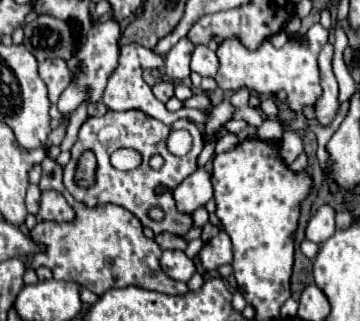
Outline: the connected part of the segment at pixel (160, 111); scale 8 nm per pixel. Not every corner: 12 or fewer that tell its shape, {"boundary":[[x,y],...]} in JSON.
{"boundary":[[125,45],[101,103],[111,111],[141,109],[171,127],[201,111],[171,113],[143,81],[143,69],[161,67],[151,49]]}

